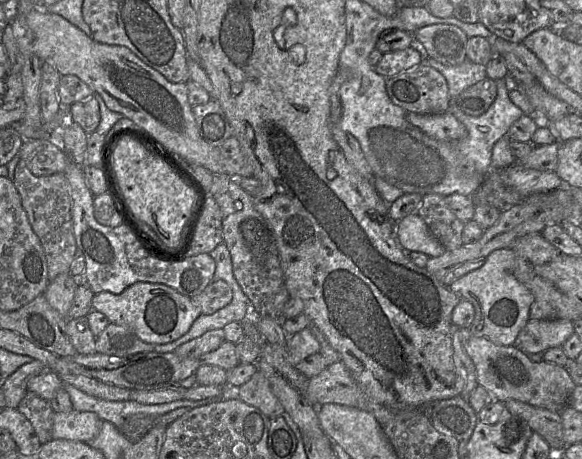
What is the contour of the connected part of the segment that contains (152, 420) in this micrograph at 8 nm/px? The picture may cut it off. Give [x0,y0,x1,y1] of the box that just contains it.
[117,408,193,441]

